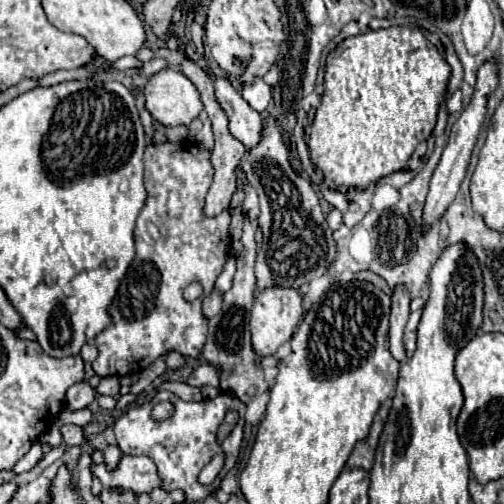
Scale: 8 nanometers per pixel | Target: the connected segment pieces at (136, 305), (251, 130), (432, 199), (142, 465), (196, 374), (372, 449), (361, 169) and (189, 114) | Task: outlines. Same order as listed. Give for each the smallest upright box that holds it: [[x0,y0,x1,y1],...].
[[92,143,230,377],[214,77,262,149],[424,63,498,227],[90,455,162,493],[186,363,218,389],[348,419,384,469],[308,25,452,191],[142,67,202,127]]

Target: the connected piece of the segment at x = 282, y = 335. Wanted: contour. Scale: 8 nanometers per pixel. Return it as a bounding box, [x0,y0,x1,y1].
[250,287,304,357]

